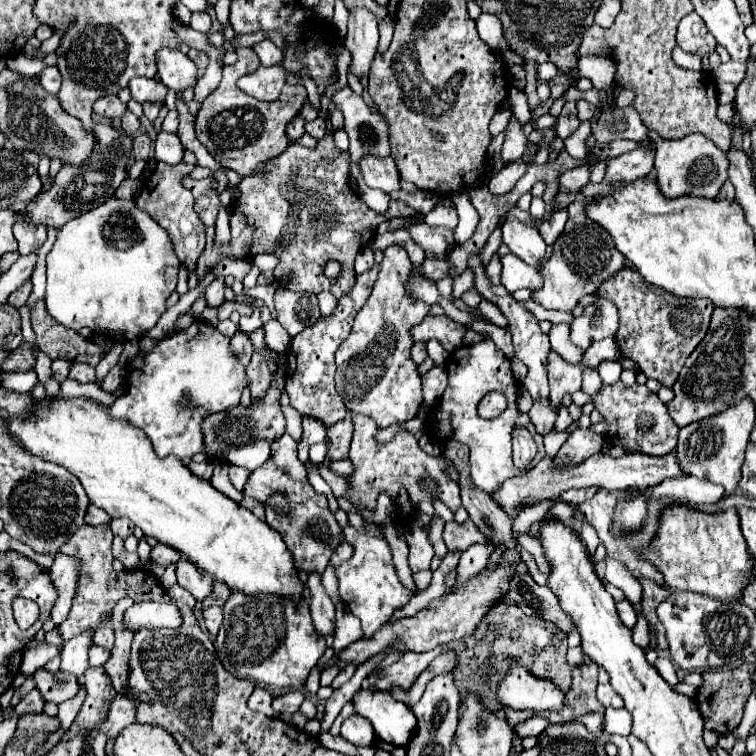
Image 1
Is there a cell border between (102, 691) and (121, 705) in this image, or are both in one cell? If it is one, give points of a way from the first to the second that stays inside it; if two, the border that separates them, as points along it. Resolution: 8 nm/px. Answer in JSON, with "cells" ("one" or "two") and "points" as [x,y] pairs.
{"cells":"two","points":[[96,730],[99,727],[99,724],[105,721],[106,713],[109,711],[111,700],[113,699],[113,696],[116,696],[118,693]]}

